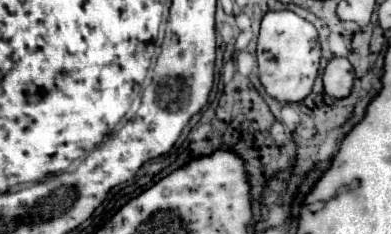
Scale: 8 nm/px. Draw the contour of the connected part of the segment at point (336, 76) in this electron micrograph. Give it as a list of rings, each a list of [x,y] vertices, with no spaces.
[[[333,57],[325,69],[325,75],[323,75],[325,93],[329,97],[343,99],[351,93],[353,81],[355,81],[353,65],[345,57]]]

